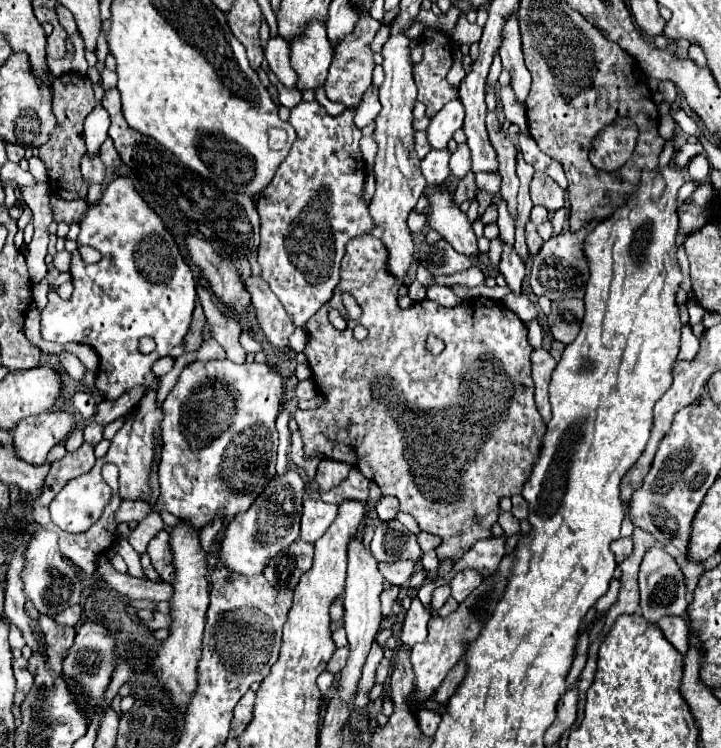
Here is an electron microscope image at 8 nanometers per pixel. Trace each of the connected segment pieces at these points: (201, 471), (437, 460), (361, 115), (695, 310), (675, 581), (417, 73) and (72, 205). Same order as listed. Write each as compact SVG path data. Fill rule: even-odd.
M230 360L188 364L162 406L164 446L158 470L162 492L156 510L166 508L170 514L188 520L196 528L208 526L218 512L222 512L222 516L236 516L246 512L254 498L276 474L278 430L274 420L280 412L282 388L282 376L278 370L268 368L266 364L234 364ZM182 478L188 480L190 488L184 488Z
M370 234L366 236L358 236L352 238L346 244L346 254L342 258L342 266L340 266L340 286L334 290L334 296L330 298L330 302L326 306L322 306L322 310L318 310L318 314L314 314L314 318L310 318L310 322L306 322L306 332L308 332L308 344L304 348L304 354L308 358L312 376L314 376L314 384L316 390L324 396L324 402L316 408L316 410L300 410L294 414L296 422L298 422L298 430L302 434L304 440L304 450L306 456L320 456L320 458L330 458L330 460L340 460L340 462L348 462L354 468L358 468L368 480L376 482L378 488L382 490L384 496L396 496L400 500L400 510L414 516L414 520L418 522L420 530L436 534L438 538L442 538L442 544L436 548L436 554L440 560L450 560L450 562L458 562L462 558L462 554L466 550L470 550L478 540L484 540L490 536L490 528L496 522L498 514L500 514L500 498L502 496L514 496L522 492L524 482L528 480L530 472L532 472L532 464L538 460L540 454L540 442L542 436L546 432L546 424L542 420L542 416L536 410L534 404L534 384L532 384L532 376L530 376L530 354L532 354L532 346L526 340L526 326L524 322L512 312L508 310L502 302L496 300L488 300L488 298L470 298L470 300L462 300L456 308L442 308L436 302L430 302L428 298L414 302L408 310L402 310L396 304L398 298L399 287L402 286L402 280L394 278L387 268L388 251L386 246L372 238ZM350 292L358 306L362 308L362 316L358 320L352 320L342 304L342 294ZM336 308L348 328L344 332L334 330L334 326L328 322L328 310ZM356 324L362 324L368 330L368 336L364 342L358 342L352 336L352 330ZM428 334L434 334L438 338L444 340L446 348L442 354L432 356L430 352L426 352L426 338Z
M370 86L368 92L364 94L362 102L358 104L356 108L356 114L354 114L354 124L356 128L364 128L368 122L372 122L378 112L380 112L380 102L378 102L378 88L376 86Z
M690 298L690 300L688 300L686 308L688 308L688 314L690 314L690 324L696 324L696 322L700 322L700 320L702 320L704 310L702 310L702 306L700 306L698 302L694 302L694 298Z
M652 548L644 556L640 564L640 574L638 574L638 586L640 586L640 608L642 616L650 622L656 624L664 616L682 616L688 602L686 602L686 584L684 576L674 562L674 558L664 552L662 548Z
M424 28L422 40L424 54L422 62L414 66L414 80L418 86L418 102L426 104L426 116L432 118L446 102L458 98L458 88L446 80L454 44L446 32L436 28Z
M54 195L50 196L50 205L53 211L54 221L66 222L66 224L74 224L82 218L82 214L86 212L86 200L72 200L66 202L62 198Z

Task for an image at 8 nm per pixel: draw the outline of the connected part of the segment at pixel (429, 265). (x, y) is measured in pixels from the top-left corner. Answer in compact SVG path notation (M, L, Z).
M438 240L436 244L422 242L420 248L416 250L414 258L422 266L426 266L426 270L432 272L434 276L462 272L462 270L472 266L472 258L464 256L464 254L458 254L446 240Z

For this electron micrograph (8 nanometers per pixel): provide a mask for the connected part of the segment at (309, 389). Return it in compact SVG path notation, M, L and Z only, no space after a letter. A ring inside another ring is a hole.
M312 380L300 382L300 384L296 386L296 396L298 396L300 400L310 400L310 398L314 398L314 396L316 396L316 390L314 390Z

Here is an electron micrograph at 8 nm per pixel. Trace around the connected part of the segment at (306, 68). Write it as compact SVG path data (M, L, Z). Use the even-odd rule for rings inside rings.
M310 22L306 34L290 44L290 66L298 74L296 88L304 92L324 86L330 62L332 46L326 38L326 26Z

